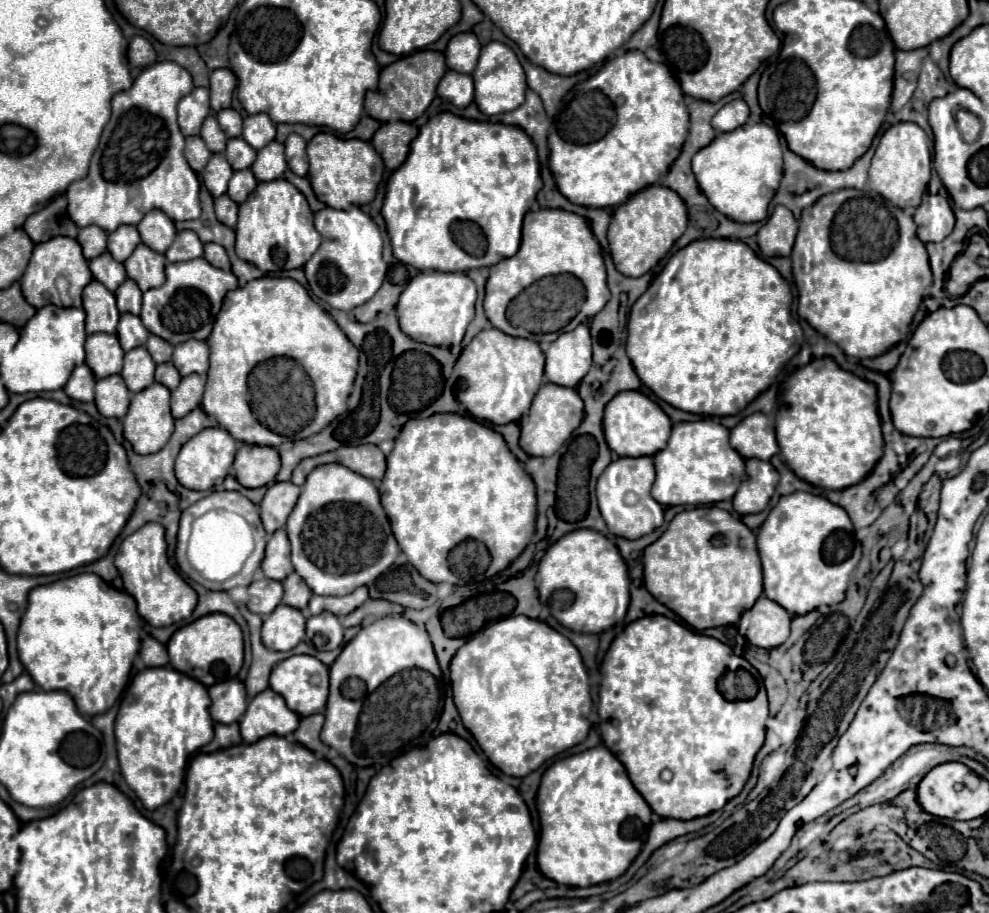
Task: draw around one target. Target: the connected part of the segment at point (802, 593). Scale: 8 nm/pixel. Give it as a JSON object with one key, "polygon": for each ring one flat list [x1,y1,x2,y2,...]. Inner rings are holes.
{"polygon":[[806,491,780,497,758,529,756,545,762,561,766,597,784,605,792,615,804,615,820,605,844,601,848,581,862,557,848,513,840,505,832,505,826,497]]}

